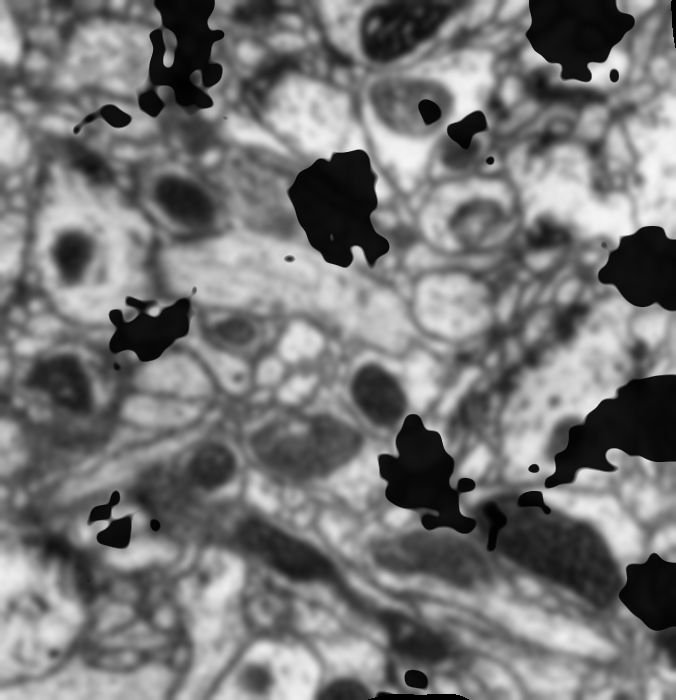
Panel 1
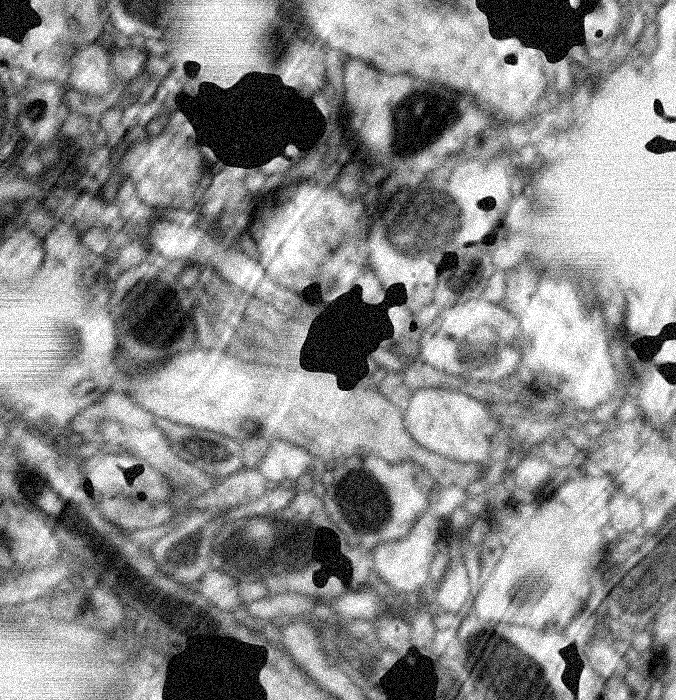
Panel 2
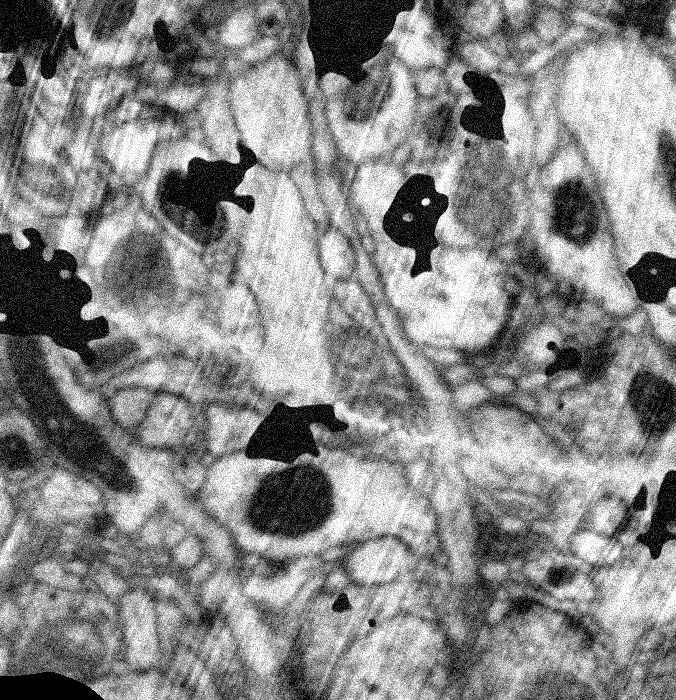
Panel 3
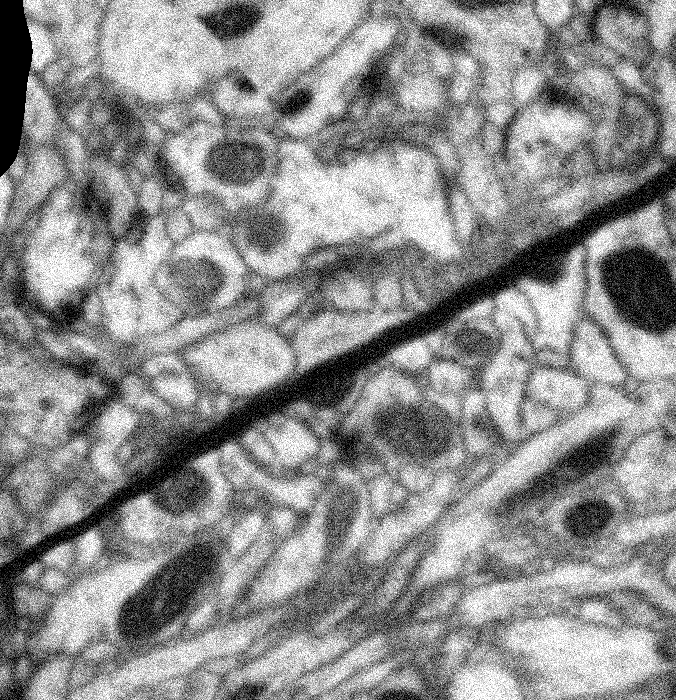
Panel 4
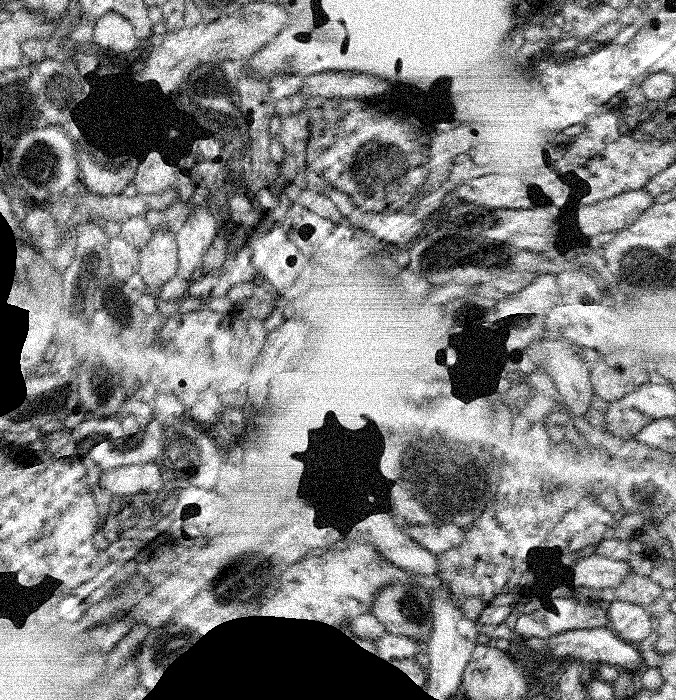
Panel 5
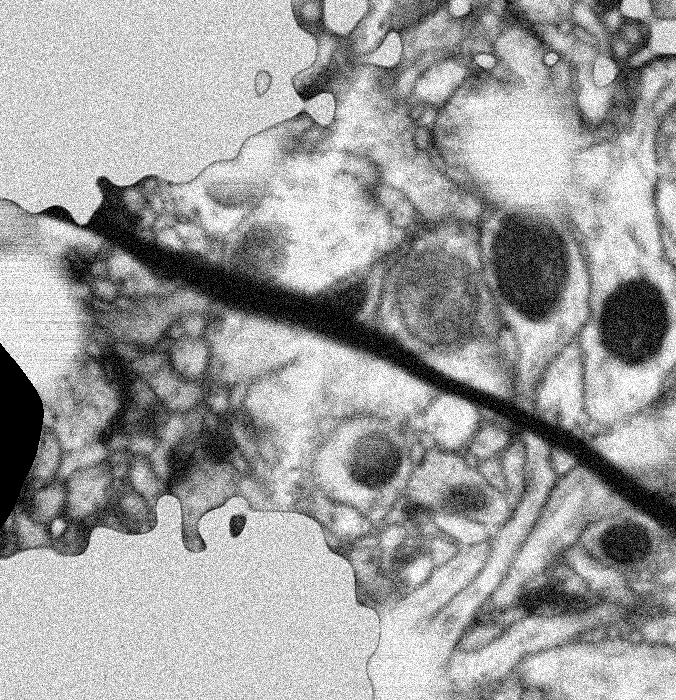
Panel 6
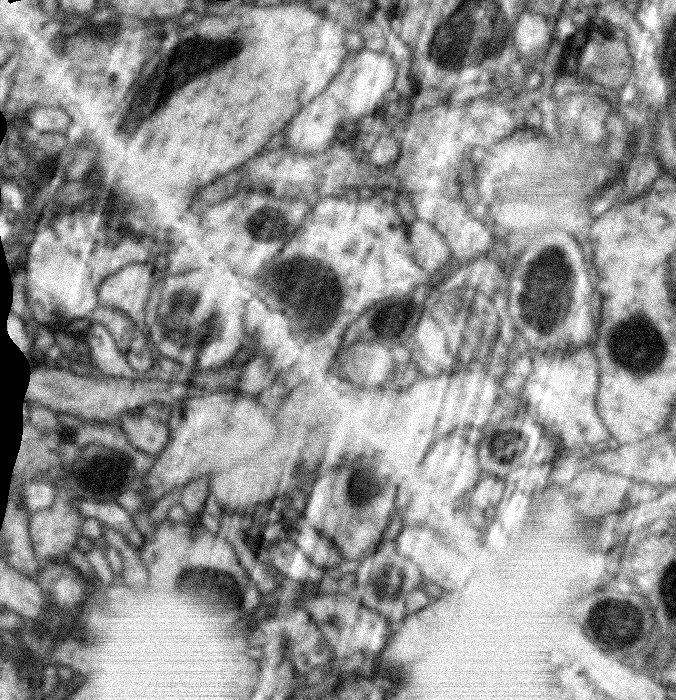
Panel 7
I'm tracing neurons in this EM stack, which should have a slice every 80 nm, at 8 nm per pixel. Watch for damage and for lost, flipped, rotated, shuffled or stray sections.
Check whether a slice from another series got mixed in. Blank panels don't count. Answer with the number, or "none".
5

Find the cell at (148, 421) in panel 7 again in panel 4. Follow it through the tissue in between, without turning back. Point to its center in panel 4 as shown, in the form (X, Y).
(180, 391)

